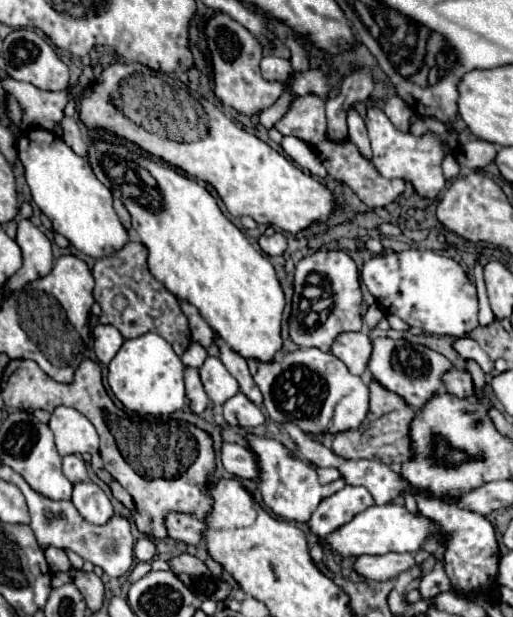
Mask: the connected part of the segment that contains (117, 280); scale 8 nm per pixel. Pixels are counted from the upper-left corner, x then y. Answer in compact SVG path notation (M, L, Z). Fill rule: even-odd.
M129 241L113 255L97 259L91 273L95 279L93 297L101 305L101 323L117 327L125 339L133 339L145 333L159 333L171 343L177 355L185 353L191 343L187 317L181 313L177 297L151 275L147 267L147 251L141 243ZM119 297L123 297L125 301L119 303Z

